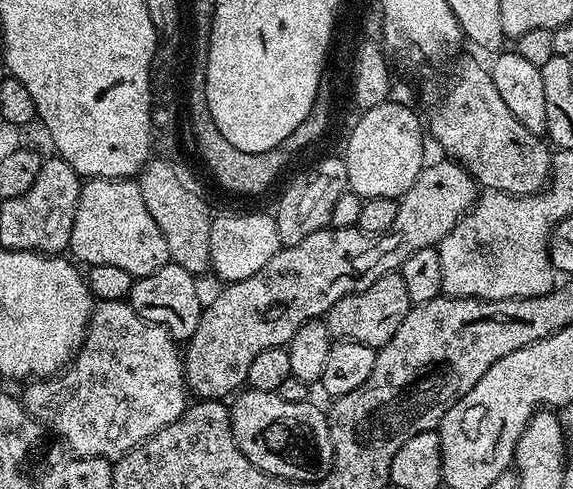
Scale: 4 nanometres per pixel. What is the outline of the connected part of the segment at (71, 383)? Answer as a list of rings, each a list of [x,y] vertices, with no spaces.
[[[128,300],[96,302],[93,306],[93,314],[89,317],[89,326],[85,332],[85,338],[73,360],[70,361],[56,377],[50,377],[48,379],[33,379],[30,380],[24,388],[25,387],[23,404],[26,411],[29,412],[32,417],[37,418],[42,426],[48,427],[51,430],[51,433],[51,428],[53,428],[54,434],[52,433],[52,436],[54,438],[57,436],[58,439],[62,441],[58,442],[60,442],[60,444],[75,457],[108,457],[110,459],[122,457],[127,451],[131,451],[135,446],[144,443],[148,437],[155,435],[163,427],[175,423],[175,419],[179,419],[179,415],[185,413],[187,402],[191,397],[185,383],[185,362],[178,342],[174,341],[172,335],[170,335],[163,327],[159,327],[155,323],[147,323],[144,321],[144,319],[142,319],[142,317],[139,316],[131,306],[129,306]]]

